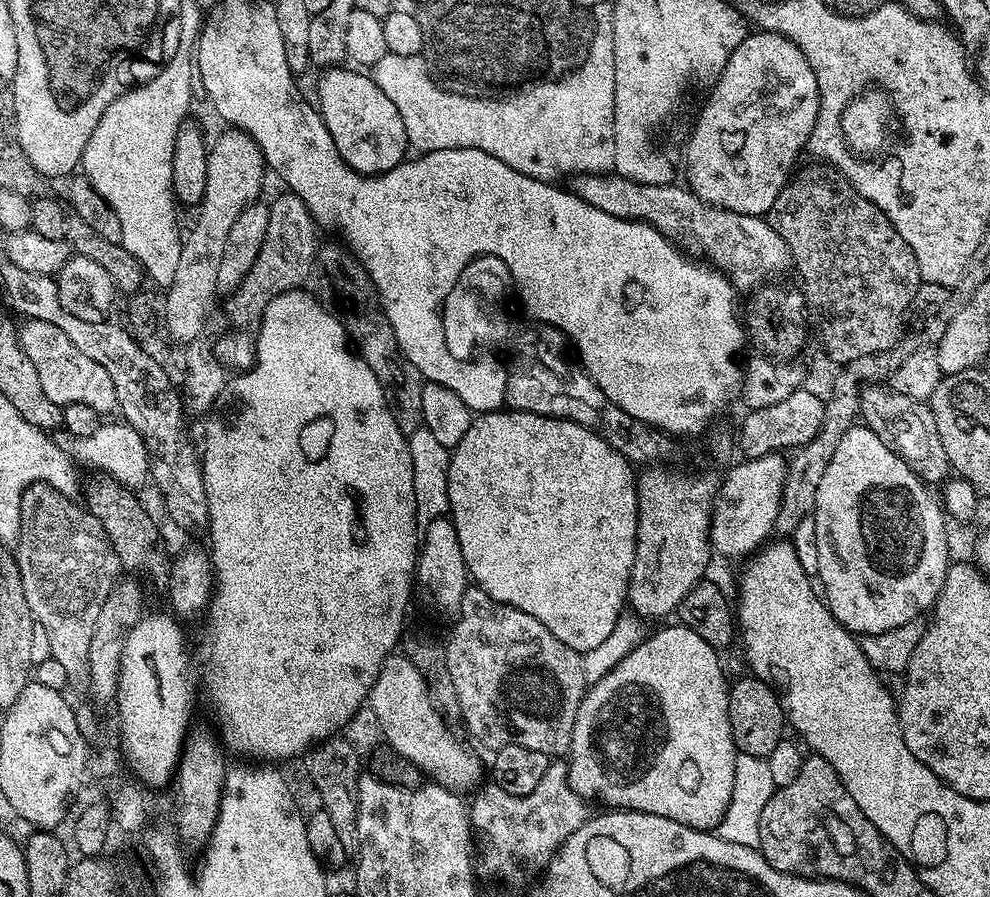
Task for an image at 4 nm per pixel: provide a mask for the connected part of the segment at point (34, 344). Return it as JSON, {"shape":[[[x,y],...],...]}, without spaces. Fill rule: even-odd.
{"shape":[[[27,319],[24,324],[18,332],[20,345],[30,362],[33,362],[38,378],[41,379],[42,390],[52,402],[61,406],[81,402],[101,414],[117,409],[117,390],[104,366],[78,350],[70,338],[53,323],[44,319]]]}

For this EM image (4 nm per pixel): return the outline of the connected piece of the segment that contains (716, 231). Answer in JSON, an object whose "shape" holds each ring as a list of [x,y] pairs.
{"shape":[[[586,174],[574,176],[570,180],[570,190],[582,202],[590,202],[590,206],[598,206],[598,210],[606,210],[606,214],[614,214],[614,218],[626,218],[627,220],[642,220],[644,223],[654,226],[662,235],[671,240],[673,244],[697,257],[703,258],[713,268],[724,273],[737,290],[755,290],[769,282],[775,281],[784,271],[793,267],[792,255],[786,246],[786,242],[769,226],[767,219],[762,216],[747,216],[731,212],[725,208],[714,208],[712,205],[702,202],[692,193],[692,189],[681,186],[679,183],[671,184],[642,184],[634,182],[625,176],[615,174]]]}

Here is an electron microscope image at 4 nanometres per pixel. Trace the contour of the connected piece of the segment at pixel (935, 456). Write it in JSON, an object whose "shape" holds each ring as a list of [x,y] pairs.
{"shape":[[[882,384],[865,385],[859,395],[859,415],[867,428],[878,434],[878,438],[882,438],[925,485],[941,485],[949,477],[950,469],[946,450],[942,450],[942,438],[938,438],[938,425],[934,422],[931,407]]]}

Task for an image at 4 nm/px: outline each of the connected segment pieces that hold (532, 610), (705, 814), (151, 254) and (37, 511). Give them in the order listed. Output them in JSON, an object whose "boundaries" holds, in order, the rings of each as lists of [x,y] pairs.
{"boundaries":[[[[497,410],[477,415],[470,430],[466,430],[462,442],[451,449],[448,461],[448,512],[458,534],[458,546],[462,546],[462,558],[468,567],[471,583],[483,590],[500,604],[514,606],[530,618],[538,618],[558,642],[570,646],[570,650],[581,654],[594,650],[610,630],[620,621],[628,599],[630,566],[634,566],[636,545],[636,481],[637,473],[628,459],[599,432],[584,424],[560,420],[557,416],[543,416],[533,412]]],[[[673,622],[669,628],[660,628],[656,633],[645,635],[641,642],[622,662],[614,666],[596,684],[591,685],[585,691],[578,714],[574,718],[574,734],[572,735],[572,747],[566,753],[568,765],[568,781],[576,793],[584,797],[585,801],[592,802],[597,796],[598,799],[612,810],[627,810],[629,812],[645,812],[646,814],[658,814],[662,818],[670,818],[670,822],[678,822],[682,826],[697,828],[700,832],[716,830],[730,806],[731,791],[734,790],[735,760],[738,755],[736,744],[732,741],[730,730],[730,718],[728,717],[728,690],[729,681],[724,681],[726,668],[719,660],[717,649],[711,648],[694,630],[685,628],[679,622]]],[[[177,54],[155,80],[129,88],[108,107],[98,126],[94,126],[94,134],[86,146],[82,161],[83,175],[92,181],[94,190],[106,198],[114,214],[118,214],[118,222],[122,222],[120,245],[137,259],[147,279],[152,279],[160,290],[167,290],[170,282],[174,282],[178,258],[182,258],[182,231],[176,221],[178,201],[172,195],[172,159],[176,135],[181,124],[185,123],[187,116],[184,115],[192,104],[192,84],[194,88],[193,77],[192,80],[188,77],[188,64],[183,60],[183,55]]],[[[31,484],[22,496],[20,538],[14,552],[20,565],[22,586],[26,590],[26,602],[30,602],[32,617],[46,630],[50,657],[62,665],[62,670],[66,670],[69,681],[76,682],[83,681],[88,675],[90,638],[93,637],[103,603],[117,585],[122,569],[120,559],[96,515],[89,512],[83,503],[75,504],[72,499],[71,495],[51,488],[48,484]]]]}

